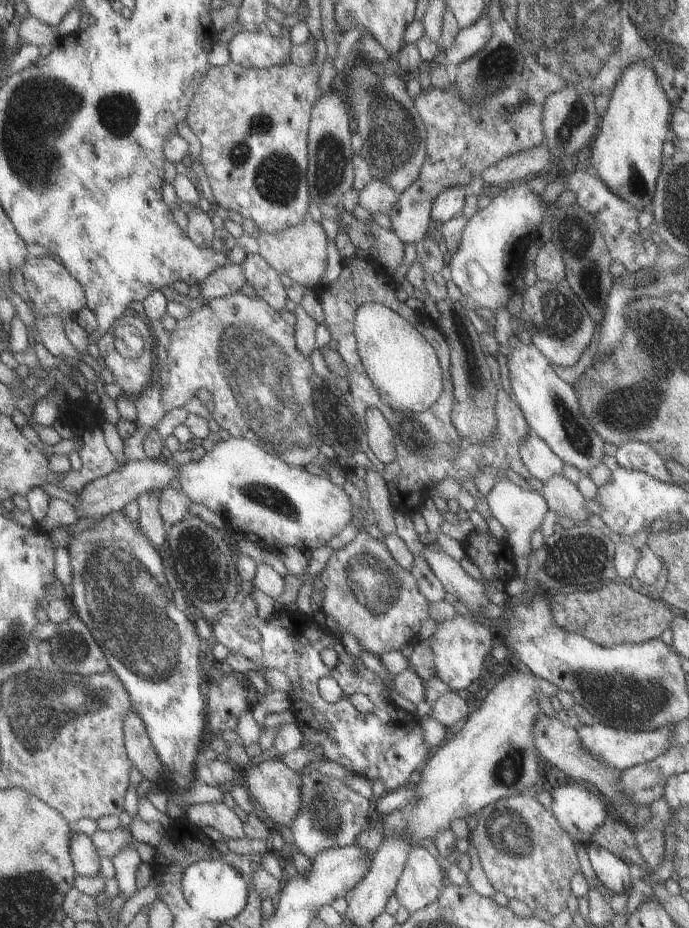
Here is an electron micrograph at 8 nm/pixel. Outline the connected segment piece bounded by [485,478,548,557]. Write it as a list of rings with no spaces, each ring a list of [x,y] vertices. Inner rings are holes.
[[[496,478],[487,492],[487,507],[494,518],[507,533],[507,542],[514,556],[528,555],[532,550],[530,544],[531,533],[539,529],[540,523],[547,512],[543,496],[534,490],[526,490],[512,484],[506,478]]]

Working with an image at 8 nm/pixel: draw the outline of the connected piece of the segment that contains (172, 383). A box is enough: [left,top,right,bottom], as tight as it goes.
[160,291,320,467]

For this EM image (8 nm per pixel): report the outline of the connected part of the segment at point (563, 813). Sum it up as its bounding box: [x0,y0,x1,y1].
[549,782,609,845]

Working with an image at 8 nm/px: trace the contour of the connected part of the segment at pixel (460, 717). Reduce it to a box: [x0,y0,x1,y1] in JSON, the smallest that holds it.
[430,690,471,729]

